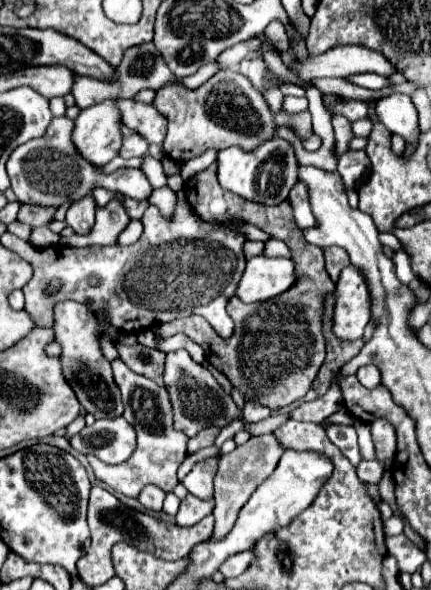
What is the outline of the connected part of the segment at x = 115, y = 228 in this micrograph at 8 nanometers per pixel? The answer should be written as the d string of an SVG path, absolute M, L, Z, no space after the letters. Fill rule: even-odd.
M112 199L106 207L100 207L96 211L96 223L88 235L72 235L72 237L62 237L62 245L70 247L92 247L92 245L114 245L120 231L128 225L130 217L124 211L122 199Z

